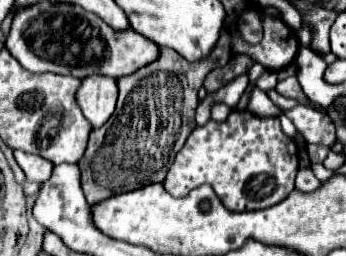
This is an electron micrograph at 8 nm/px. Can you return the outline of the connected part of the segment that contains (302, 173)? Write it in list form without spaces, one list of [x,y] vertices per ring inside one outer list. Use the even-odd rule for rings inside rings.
[[[307,168],[307,170],[299,170],[297,174],[297,190],[301,192],[313,192],[321,182],[315,178],[315,174]]]

